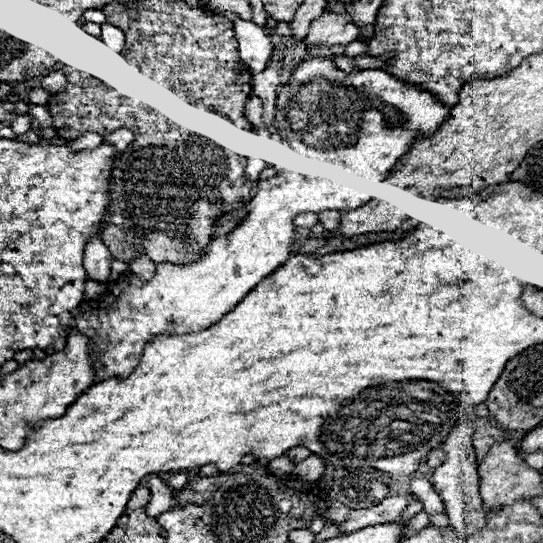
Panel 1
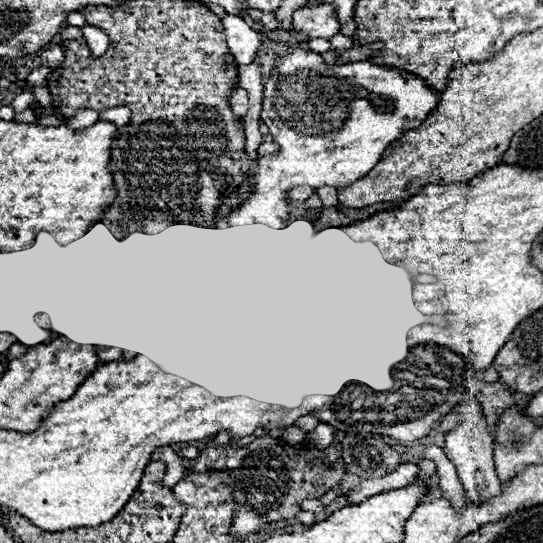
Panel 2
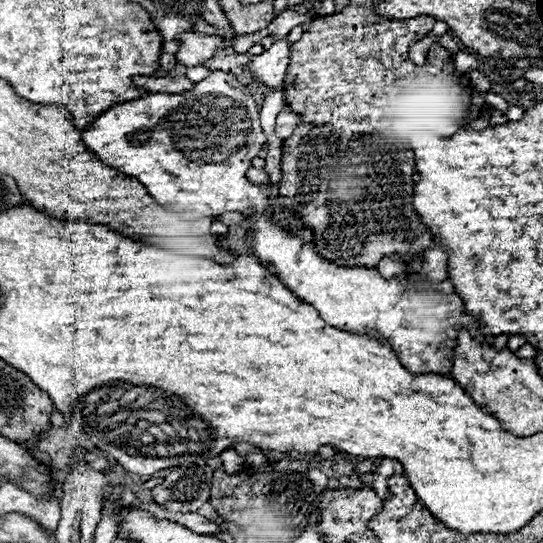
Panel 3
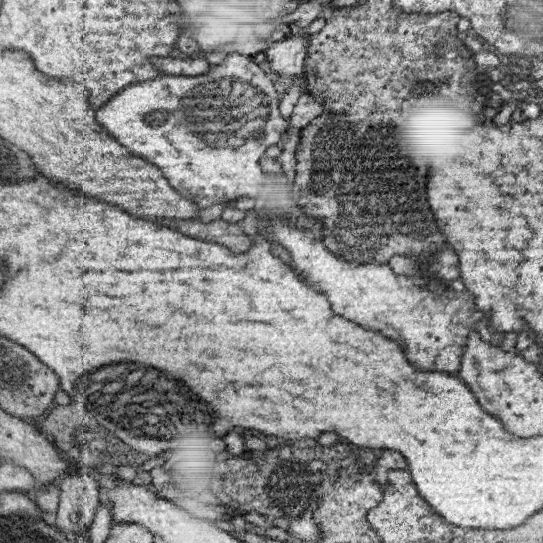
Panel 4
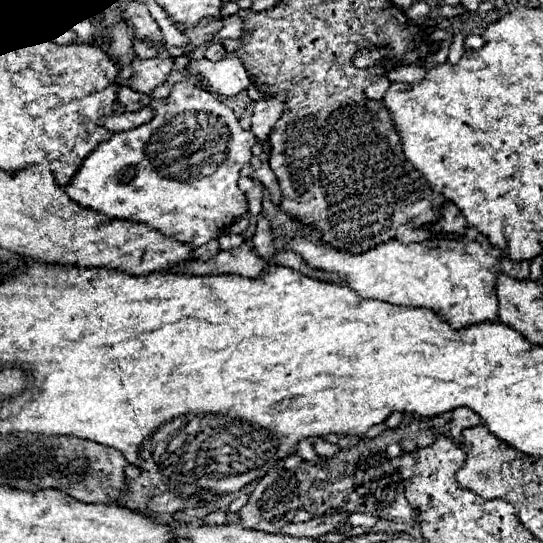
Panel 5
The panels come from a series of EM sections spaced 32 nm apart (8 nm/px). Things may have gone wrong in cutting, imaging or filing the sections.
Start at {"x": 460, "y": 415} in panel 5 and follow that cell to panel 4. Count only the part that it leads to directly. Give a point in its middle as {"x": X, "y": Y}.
{"x": 392, "y": 460}

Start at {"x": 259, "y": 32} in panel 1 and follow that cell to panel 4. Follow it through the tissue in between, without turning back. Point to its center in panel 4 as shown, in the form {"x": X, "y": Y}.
{"x": 285, "y": 59}

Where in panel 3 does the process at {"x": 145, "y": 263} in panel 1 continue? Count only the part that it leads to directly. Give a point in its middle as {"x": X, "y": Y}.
{"x": 390, "y": 269}

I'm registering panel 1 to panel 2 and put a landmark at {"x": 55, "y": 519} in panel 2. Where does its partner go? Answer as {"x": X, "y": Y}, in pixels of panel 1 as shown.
{"x": 41, "y": 540}

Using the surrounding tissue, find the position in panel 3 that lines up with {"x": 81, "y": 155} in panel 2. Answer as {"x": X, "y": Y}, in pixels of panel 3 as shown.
{"x": 446, "y": 163}

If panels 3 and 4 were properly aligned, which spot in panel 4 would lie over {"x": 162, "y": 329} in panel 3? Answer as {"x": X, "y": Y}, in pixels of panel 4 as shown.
{"x": 171, "y": 312}

